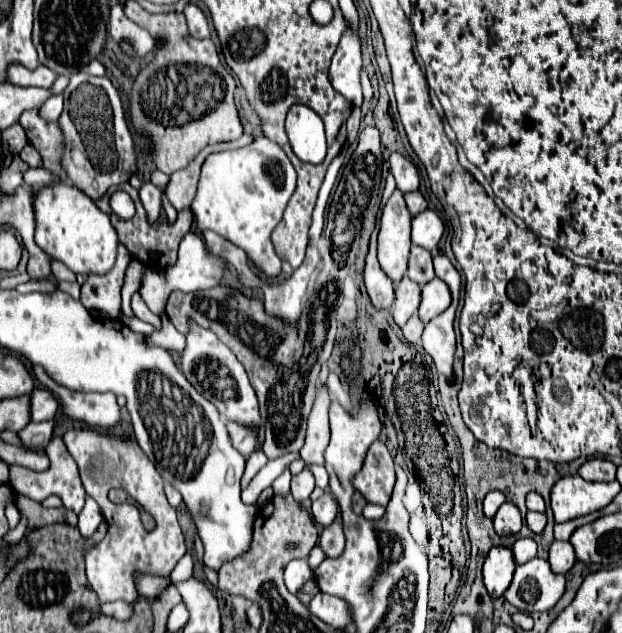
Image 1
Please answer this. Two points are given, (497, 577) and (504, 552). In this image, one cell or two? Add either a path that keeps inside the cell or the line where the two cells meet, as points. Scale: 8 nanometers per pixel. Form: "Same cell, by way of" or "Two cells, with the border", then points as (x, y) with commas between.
Same cell, by way of (504, 566)

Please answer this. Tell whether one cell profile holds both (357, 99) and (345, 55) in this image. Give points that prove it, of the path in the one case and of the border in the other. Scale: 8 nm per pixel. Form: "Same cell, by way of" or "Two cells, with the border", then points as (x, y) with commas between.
Same cell, by way of (349, 77)

